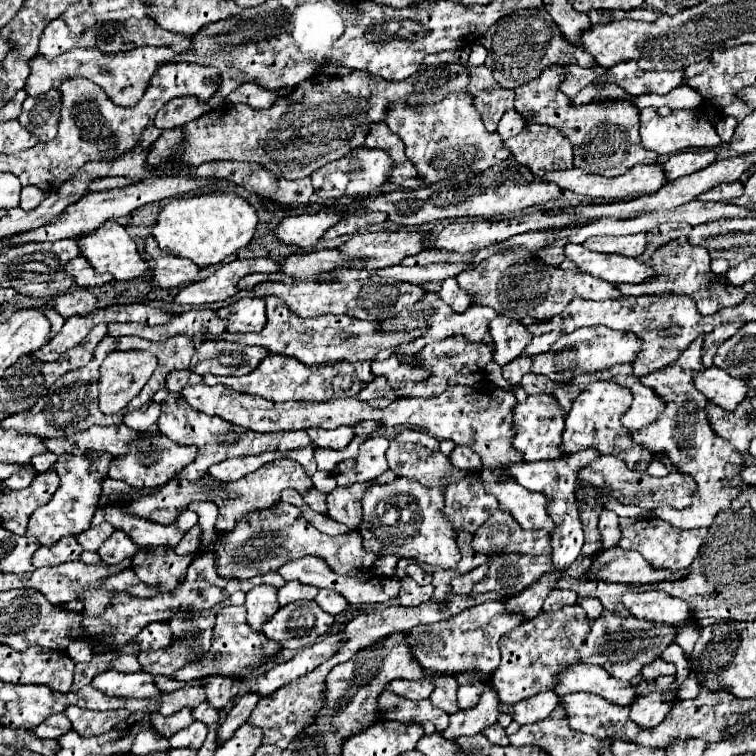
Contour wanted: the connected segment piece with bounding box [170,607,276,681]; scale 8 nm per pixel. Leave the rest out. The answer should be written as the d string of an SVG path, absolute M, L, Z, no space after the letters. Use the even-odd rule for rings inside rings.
M224 607L218 615L216 615L216 627L214 627L214 633L212 633L212 647L210 651L204 654L204 659L196 663L189 663L186 668L179 669L173 673L170 678L183 681L189 679L200 679L211 675L236 675L236 677L246 677L248 673L248 665L250 663L258 663L258 659L266 655L266 657L276 657L276 655L270 655L270 639L266 639L264 633L256 633L256 631L250 631L248 623L246 623L246 609L244 607Z

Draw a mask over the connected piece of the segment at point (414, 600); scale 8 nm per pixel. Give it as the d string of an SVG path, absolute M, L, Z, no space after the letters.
M406 577L406 579L402 579L402 595L398 597L398 603L408 605L408 607L418 607L418 605L430 601L432 593L434 593L432 585L422 587L414 579Z

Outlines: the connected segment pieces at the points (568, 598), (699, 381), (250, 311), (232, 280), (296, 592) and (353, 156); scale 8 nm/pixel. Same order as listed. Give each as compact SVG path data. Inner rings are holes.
M554 589L550 591L550 595L546 597L546 613L558 611L566 605L574 605L578 599L578 595L574 595L574 591L562 591L562 589Z
M710 367L694 375L696 389L724 411L734 411L748 397L746 379L734 379L718 367Z
M242 297L218 309L216 315L226 321L226 331L230 333L258 333L266 325L264 299Z
M238 259L222 265L206 281L184 287L176 295L176 303L184 305L204 305L214 301L226 301L238 293L238 281L250 273L276 273L282 271L280 263L274 259Z
M290 581L290 583L286 583L286 587L278 589L278 603L280 603L280 607L284 607L284 605L300 601L300 599L314 599L316 593L318 593L316 587Z
M356 147L350 155L326 163L326 167L320 167L314 171L314 193L318 199L340 199L346 195L368 195L380 185L384 185L390 179L394 167L394 159L382 151L382 149L368 149L368 147Z

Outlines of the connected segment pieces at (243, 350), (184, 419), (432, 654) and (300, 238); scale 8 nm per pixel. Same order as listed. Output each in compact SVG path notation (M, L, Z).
M204 341L190 363L190 371L204 375L248 375L268 355L266 347L248 347L230 341Z
M168 393L166 395L166 399L162 403L162 413L160 413L160 419L158 419L158 429L164 435L168 435L170 439L174 439L174 443L178 443L178 445L196 445L198 447L196 459L176 475L176 479L190 479L190 481L206 475L206 471L210 467L206 463L212 463L212 461L206 461L206 457L212 457L212 459L220 459L218 455L246 457L246 455L258 455L258 453L264 453L264 451L294 451L294 449L304 449L304 447L312 445L306 431L290 431L290 433L280 431L280 433L262 435L262 433L254 433L254 431L234 427L234 425L226 423L224 419L202 415L200 411L192 411L192 407L184 403L180 393Z
M486 601L474 605L446 621L416 625L406 635L406 643L410 645L412 657L418 665L430 673L446 673L446 671L466 671L478 669L482 673L494 673L500 665L501 654L498 641L504 633L516 629L522 623L522 615L508 615L506 605L498 601Z
M318 211L318 213L302 213L284 217L276 229L276 239L284 245L298 245L302 249L316 247L322 235L336 225L344 215L334 215L334 211Z

